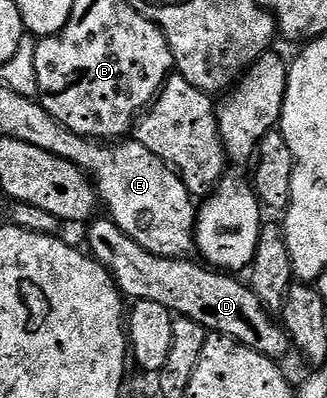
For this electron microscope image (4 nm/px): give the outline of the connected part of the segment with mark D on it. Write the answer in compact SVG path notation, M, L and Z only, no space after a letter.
M100 217L87 223L86 250L98 264L107 268L125 299L137 302L154 300L154 304L162 304L162 308L171 310L173 315L189 318L213 334L225 334L227 338L273 360L281 360L293 353L292 339L283 325L259 302L248 284L236 279L239 277L188 258L154 256L146 252L142 244L134 244L134 240L122 233L111 218Z

